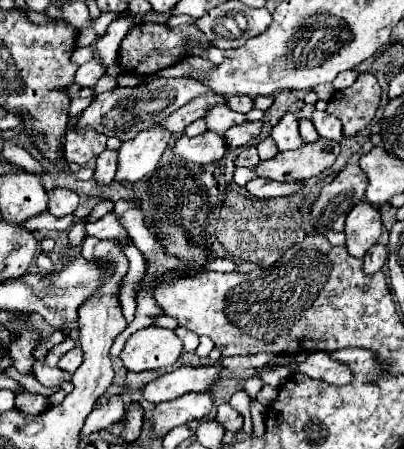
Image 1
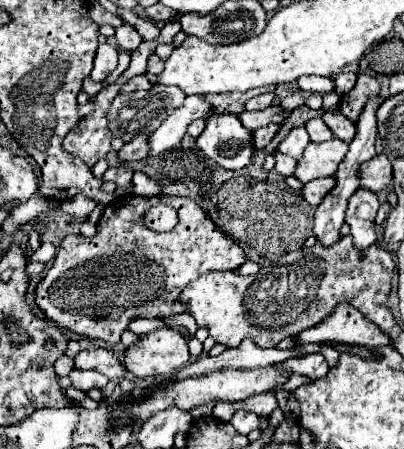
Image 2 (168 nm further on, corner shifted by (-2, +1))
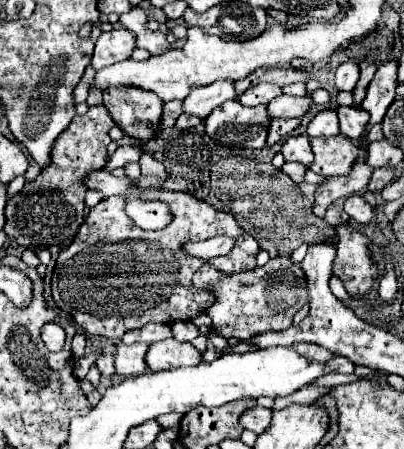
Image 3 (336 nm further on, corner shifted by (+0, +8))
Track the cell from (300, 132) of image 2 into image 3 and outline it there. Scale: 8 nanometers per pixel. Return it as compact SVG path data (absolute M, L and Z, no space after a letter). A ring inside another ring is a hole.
M290 136L282 144L282 154L286 162L298 162L298 164L304 164L304 168L310 168L310 164L314 162L308 136Z

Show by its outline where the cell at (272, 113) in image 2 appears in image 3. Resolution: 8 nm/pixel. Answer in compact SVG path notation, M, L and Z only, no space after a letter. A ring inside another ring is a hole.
M278 96L268 104L268 112L272 118L302 118L312 106L312 98L294 98L294 96Z

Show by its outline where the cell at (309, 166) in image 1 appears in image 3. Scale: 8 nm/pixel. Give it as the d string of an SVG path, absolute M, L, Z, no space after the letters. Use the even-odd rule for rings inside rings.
M346 136L334 138L312 138L314 164L310 170L324 176L346 176L356 162L360 148Z

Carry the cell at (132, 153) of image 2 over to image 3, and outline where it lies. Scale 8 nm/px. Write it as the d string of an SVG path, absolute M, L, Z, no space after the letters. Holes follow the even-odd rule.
M166 102L162 114L162 128L172 128L180 114L182 114L182 102Z

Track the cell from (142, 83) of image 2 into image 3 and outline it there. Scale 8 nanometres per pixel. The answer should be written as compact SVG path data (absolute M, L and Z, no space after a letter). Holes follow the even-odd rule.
M114 86L104 94L104 106L126 136L142 142L158 136L162 122L162 100L152 92L132 86Z

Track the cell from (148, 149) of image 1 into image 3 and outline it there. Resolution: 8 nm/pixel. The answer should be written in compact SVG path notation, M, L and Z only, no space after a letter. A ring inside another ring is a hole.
M220 80L210 86L192 88L190 96L184 100L184 112L194 114L198 118L208 118L214 108L218 108L226 100L236 100L236 90L232 80Z

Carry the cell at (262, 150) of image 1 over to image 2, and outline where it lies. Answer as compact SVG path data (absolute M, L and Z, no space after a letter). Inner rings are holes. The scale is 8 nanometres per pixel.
M274 151L274 153L272 153L272 157L276 159L274 169L276 169L280 175L288 177L288 175L292 175L292 173L294 173L296 159L292 159L292 157L288 157L288 155L280 155L280 151Z

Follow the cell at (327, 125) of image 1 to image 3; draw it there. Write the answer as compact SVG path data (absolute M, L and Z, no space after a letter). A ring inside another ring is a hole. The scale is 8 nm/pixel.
M348 106L338 108L338 118L340 118L340 132L344 136L348 136L350 140L362 138L366 124L370 120L368 112L364 112L360 108L348 108Z

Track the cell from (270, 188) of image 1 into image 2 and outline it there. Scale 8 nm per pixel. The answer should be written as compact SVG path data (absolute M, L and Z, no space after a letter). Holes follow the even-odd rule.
M332 177L314 179L314 181L310 181L310 183L304 183L304 185L302 185L300 195L302 195L310 205L314 205L314 207L316 207L316 205L324 199L324 195L332 189L332 185L334 185L334 179L332 179Z

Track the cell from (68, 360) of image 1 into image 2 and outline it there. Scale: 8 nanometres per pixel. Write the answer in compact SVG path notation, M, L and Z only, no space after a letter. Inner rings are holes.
M84 349L74 357L76 369L94 369L108 379L122 379L128 375L122 361L110 349Z

